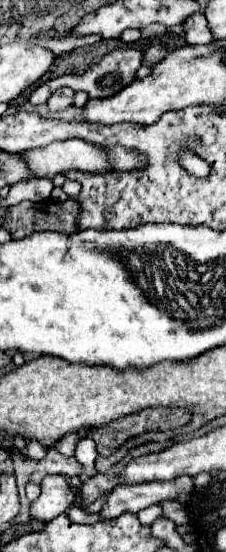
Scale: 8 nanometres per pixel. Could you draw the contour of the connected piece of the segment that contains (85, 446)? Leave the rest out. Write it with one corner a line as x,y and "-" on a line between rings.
83,437
78,442
75,449
74,455
76,459
85,467
85,471
79,475
82,481
89,479
95,474
94,464
98,452
96,452
96,444
94,443
92,439

